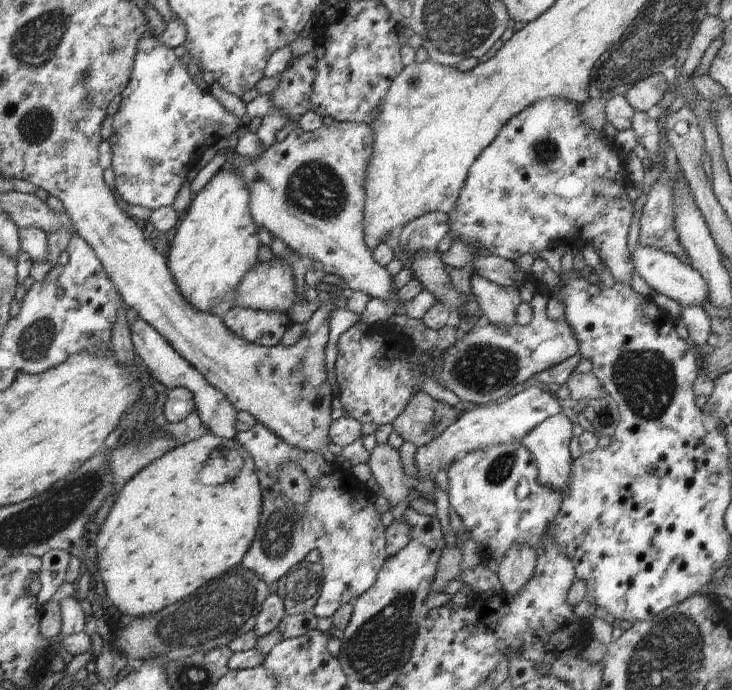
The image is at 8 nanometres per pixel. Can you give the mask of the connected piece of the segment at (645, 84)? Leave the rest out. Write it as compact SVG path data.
M656 73L648 78L640 79L640 82L634 84L624 96L635 111L646 113L662 100L668 84L665 75Z

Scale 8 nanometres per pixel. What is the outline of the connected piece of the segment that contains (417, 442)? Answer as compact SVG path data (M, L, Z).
M424 391L414 394L390 426L406 441L420 448L438 438L458 420L456 407L435 400Z

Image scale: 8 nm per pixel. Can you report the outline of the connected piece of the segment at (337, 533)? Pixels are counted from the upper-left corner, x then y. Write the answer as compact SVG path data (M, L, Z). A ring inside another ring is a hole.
M257 422L250 430L238 433L235 440L252 456L262 492L260 522L241 565L253 570L266 584L271 584L280 579L286 580L290 570L304 561L308 552L318 550L323 578L318 600L311 612L318 618L331 618L340 606L355 601L372 588L389 556L385 538L387 528L374 507L376 496L351 471L344 470L337 460L329 464L319 452L294 448L262 423ZM284 462L298 464L310 482L312 496L306 504L304 516L294 514L280 492L276 470Z

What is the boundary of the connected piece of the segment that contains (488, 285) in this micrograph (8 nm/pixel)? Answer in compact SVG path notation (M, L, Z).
M472 273L470 282L476 305L490 323L496 326L515 324L516 309L525 300L519 288L498 286L475 273Z

